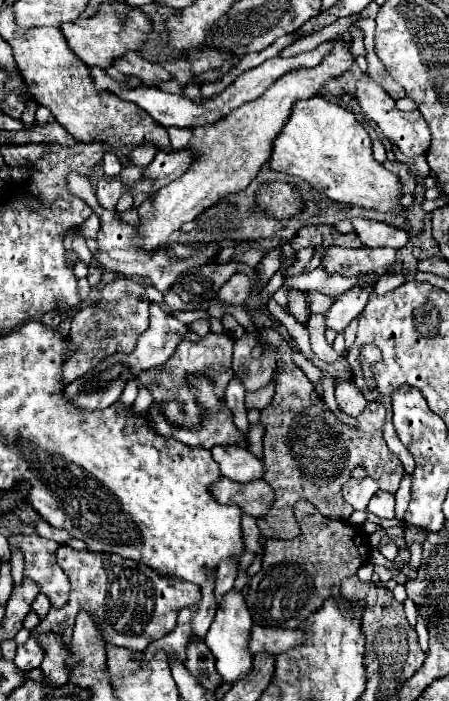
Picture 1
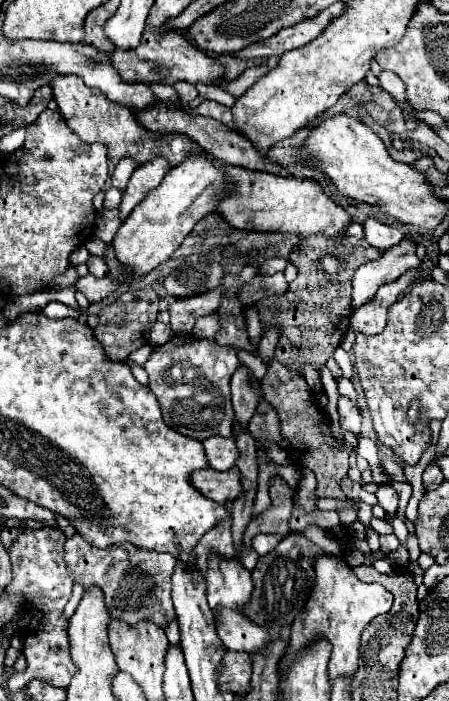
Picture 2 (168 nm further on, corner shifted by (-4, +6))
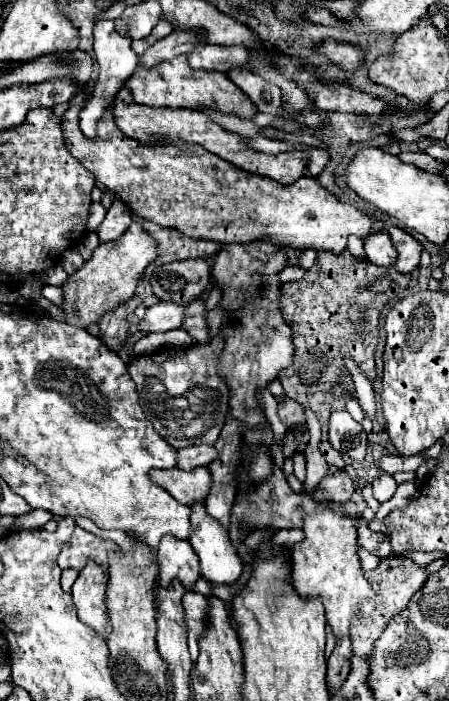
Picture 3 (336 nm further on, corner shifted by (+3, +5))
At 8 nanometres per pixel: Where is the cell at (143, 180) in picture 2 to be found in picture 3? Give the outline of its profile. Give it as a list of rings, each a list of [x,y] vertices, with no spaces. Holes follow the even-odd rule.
[[[119,199],[113,201],[111,209],[107,211],[103,223],[97,227],[97,237],[99,237],[99,243],[109,243],[109,241],[115,241],[119,239],[131,225],[131,211],[127,209],[127,205]]]

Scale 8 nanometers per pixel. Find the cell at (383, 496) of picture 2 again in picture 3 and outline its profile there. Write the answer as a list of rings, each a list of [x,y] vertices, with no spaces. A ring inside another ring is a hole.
[[[381,471],[381,473],[373,479],[371,487],[373,487],[375,499],[377,499],[379,503],[383,503],[383,501],[389,501],[389,499],[393,497],[393,493],[395,493],[395,489],[397,489],[397,483],[395,483],[393,475]]]

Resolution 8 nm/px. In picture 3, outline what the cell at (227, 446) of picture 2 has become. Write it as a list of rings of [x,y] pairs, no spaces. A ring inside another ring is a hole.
[[[195,445],[195,447],[185,447],[177,451],[177,469],[191,471],[195,467],[207,467],[209,461],[217,457],[215,447],[209,445]]]

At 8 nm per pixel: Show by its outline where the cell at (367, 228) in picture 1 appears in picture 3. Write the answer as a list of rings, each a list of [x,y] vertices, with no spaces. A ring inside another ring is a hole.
[[[387,231],[371,233],[369,239],[365,239],[365,253],[367,253],[367,259],[379,267],[389,267],[397,259],[397,251],[395,251]]]

